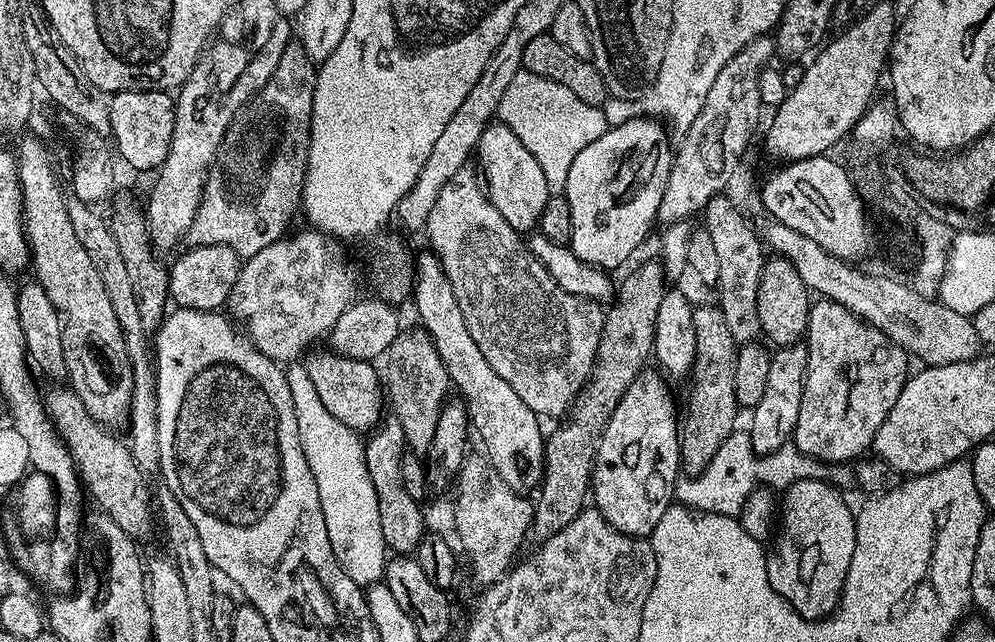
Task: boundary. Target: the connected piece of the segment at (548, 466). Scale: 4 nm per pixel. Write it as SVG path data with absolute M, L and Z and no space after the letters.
M659 259L648 260L636 268L633 276L619 281L614 303L604 313L604 329L600 349L596 355L596 367L584 388L577 394L570 411L559 421L544 442L544 479L540 481L538 495L532 510L531 539L548 540L562 526L570 526L574 518L583 512L590 496L592 463L596 460L596 445L610 414L618 406L622 394L634 382L656 347L656 315L666 291L666 273Z

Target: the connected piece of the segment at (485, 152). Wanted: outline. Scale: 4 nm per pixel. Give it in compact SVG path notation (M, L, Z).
M492 122L482 134L475 155L480 156L482 183L488 200L498 206L498 214L502 214L502 218L506 218L506 222L510 222L510 226L514 226L517 232L531 233L539 225L540 215L550 195L542 166L538 166L534 154L530 154L530 150L518 142L518 134L514 134L510 126Z

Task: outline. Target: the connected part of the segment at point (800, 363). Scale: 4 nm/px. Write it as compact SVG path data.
M804 342L786 344L777 347L771 353L770 372L767 375L766 390L763 391L762 400L751 409L752 449L756 455L763 458L777 452L793 439L798 422L798 410L802 406L802 390L806 378L806 358L808 345Z

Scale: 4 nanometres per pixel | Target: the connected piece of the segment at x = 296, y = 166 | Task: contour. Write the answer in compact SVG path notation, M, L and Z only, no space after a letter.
M298 42L288 43L282 58L278 58L274 74L270 74L270 82L266 82L266 86L262 86L262 90L244 105L220 143L220 152L208 172L208 181L204 184L194 222L190 222L188 227L186 240L189 245L230 246L230 250L247 258L270 246L270 242L284 239L291 229L288 227L292 219L298 216L302 208L317 71L317 65L308 57L302 45Z

